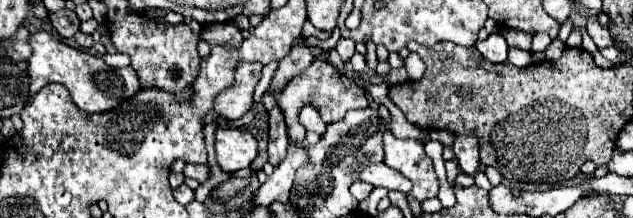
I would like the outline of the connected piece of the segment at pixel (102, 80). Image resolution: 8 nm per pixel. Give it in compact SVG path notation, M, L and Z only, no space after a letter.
M35 29L33 33L29 33L27 41L33 51L31 57L27 59L27 73L30 80L29 94L25 97L27 103L33 99L33 95L41 87L51 83L61 83L67 87L67 91L71 93L71 99L79 109L89 113L103 113L117 107L121 101L125 101L127 97L139 91L139 79L133 67L113 69L103 61L103 57L95 57L81 49L69 47L45 29Z

